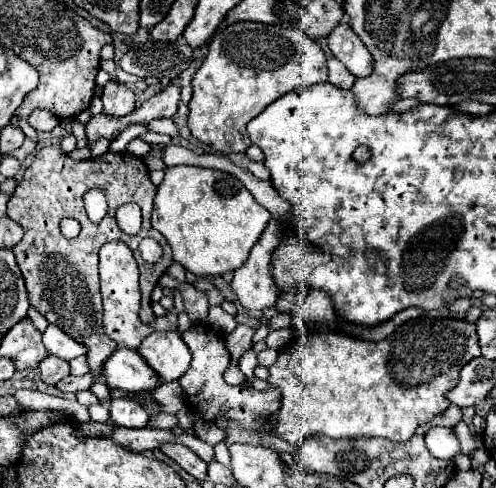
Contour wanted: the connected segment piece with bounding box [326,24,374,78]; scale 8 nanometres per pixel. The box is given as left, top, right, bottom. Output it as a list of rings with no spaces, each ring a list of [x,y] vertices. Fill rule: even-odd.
[[[338,24],[332,34],[326,38],[330,52],[356,76],[364,78],[372,74],[372,56],[368,54],[368,48],[358,40],[358,36],[352,32],[348,24]]]

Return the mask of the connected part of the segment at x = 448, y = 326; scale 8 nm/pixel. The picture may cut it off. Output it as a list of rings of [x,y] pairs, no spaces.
[[[422,316],[422,318],[416,318],[416,320],[410,320],[406,324],[402,324],[392,336],[380,340],[380,342],[366,342],[366,340],[354,340],[354,338],[348,338],[348,336],[340,336],[340,334],[334,334],[334,332],[328,332],[328,334],[322,334],[322,336],[316,336],[312,338],[310,342],[306,344],[298,344],[290,350],[290,354],[278,354],[276,362],[268,368],[270,370],[270,378],[268,378],[268,384],[274,386],[276,390],[280,390],[282,394],[282,406],[276,414],[272,414],[272,424],[274,424],[274,432],[290,442],[290,444],[300,444],[304,436],[314,436],[314,434],[324,434],[324,436],[330,436],[330,438],[386,438],[390,442],[408,442],[416,428],[420,424],[426,424],[434,414],[440,414],[444,412],[450,402],[446,400],[446,392],[452,390],[452,386],[458,382],[458,376],[460,376],[460,370],[472,360],[480,356],[480,344],[478,344],[478,336],[476,336],[476,326],[474,322],[468,322],[468,320],[462,320],[462,318],[430,318],[430,316]]]

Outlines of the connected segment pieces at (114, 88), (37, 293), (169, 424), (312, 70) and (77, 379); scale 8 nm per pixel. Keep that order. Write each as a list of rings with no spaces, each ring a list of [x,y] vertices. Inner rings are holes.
[[[108,82],[104,86],[102,102],[104,102],[104,112],[112,114],[112,116],[126,116],[136,108],[134,92],[130,88],[126,88],[122,84],[114,84],[114,82]]]
[[[46,146],[34,156],[34,162],[24,172],[24,178],[18,184],[14,196],[8,200],[6,214],[24,228],[24,238],[14,246],[14,256],[26,280],[28,300],[50,324],[56,324],[70,338],[88,348],[88,366],[94,374],[102,370],[102,362],[106,362],[106,358],[110,358],[110,354],[118,348],[118,344],[112,338],[108,338],[102,330],[102,296],[100,296],[100,276],[98,276],[98,250],[102,244],[120,240],[132,248],[134,258],[140,266],[142,295],[139,317],[144,324],[150,324],[156,318],[150,306],[150,294],[158,284],[160,276],[164,276],[168,266],[172,264],[172,250],[166,238],[162,238],[162,234],[158,234],[150,226],[154,196],[156,196],[156,186],[150,182],[146,164],[140,158],[132,156],[130,152],[122,154],[106,152],[100,158],[74,162],[62,152],[60,146]],[[94,186],[104,188],[108,196],[108,214],[102,218],[100,224],[88,220],[82,204],[84,192]],[[126,202],[136,202],[142,208],[142,218],[144,218],[142,230],[134,236],[124,234],[114,218],[116,208]],[[68,216],[76,218],[82,224],[80,234],[72,240],[66,240],[58,228],[60,220]],[[148,236],[164,246],[164,254],[158,264],[144,262],[138,252],[138,242]]]
[[[160,412],[160,414],[156,414],[156,416],[150,418],[150,426],[152,428],[168,428],[168,430],[172,430],[172,428],[178,426],[178,418],[172,416],[172,414]]]
[[[234,22],[226,26],[224,30],[218,30],[210,44],[208,44],[208,56],[204,58],[202,66],[192,78],[192,100],[188,104],[188,128],[192,134],[210,144],[214,150],[222,154],[230,152],[244,152],[250,146],[250,138],[246,134],[246,124],[256,118],[268,104],[278,100],[290,90],[306,88],[314,84],[328,82],[328,68],[326,68],[326,56],[320,48],[320,44],[312,38],[308,38],[302,30],[280,32],[276,26],[266,26],[262,22]]]
[[[88,372],[84,376],[66,376],[64,380],[60,380],[56,386],[62,390],[62,392],[80,392],[80,390],[90,390],[94,382],[94,376]]]

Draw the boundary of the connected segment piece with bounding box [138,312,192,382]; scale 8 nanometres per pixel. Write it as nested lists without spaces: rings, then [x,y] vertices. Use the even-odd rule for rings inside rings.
[[[186,312],[178,316],[178,330],[172,332],[154,332],[146,336],[138,348],[140,356],[156,370],[162,382],[178,380],[190,364],[190,350],[182,340],[182,332],[192,326]]]

